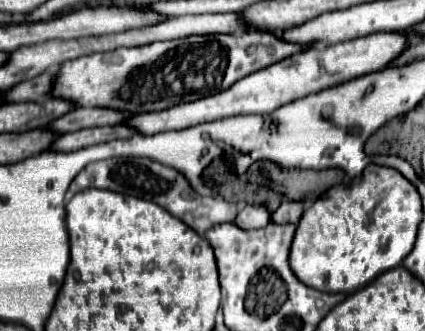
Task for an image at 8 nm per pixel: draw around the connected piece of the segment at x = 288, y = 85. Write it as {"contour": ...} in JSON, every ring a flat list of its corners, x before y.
{"contour":[[374,33,362,39,354,41,342,41,338,45,326,45,326,47,312,47,308,51,296,53,294,57,286,57,286,61,278,61,278,65,270,65,262,69,262,73,250,73,250,77,244,77,242,81,236,81,230,89,202,97,194,103,182,103,174,105,172,109,164,109,158,113,142,113,136,117,130,117,130,121,124,121,124,125,130,125,138,129,140,135,156,135,160,131,180,131,186,127,194,127,206,121,216,121,232,115,246,115,246,113,272,113,274,109,282,107,284,103,290,103,298,97,310,95,314,91,322,91,330,85,338,85,342,81,348,81,352,77,380,71,384,69,394,57,398,57,408,37,402,33]]}

